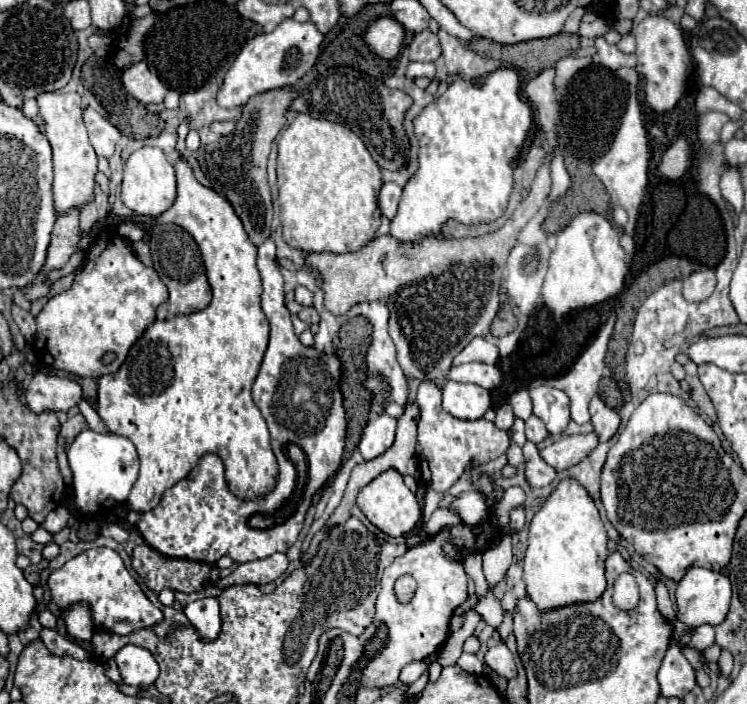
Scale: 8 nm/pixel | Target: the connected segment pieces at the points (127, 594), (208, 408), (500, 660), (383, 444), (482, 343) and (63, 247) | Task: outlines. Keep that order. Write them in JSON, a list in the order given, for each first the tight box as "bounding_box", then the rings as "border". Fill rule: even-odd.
[{"bounding_box":[47,548,163,636],"border":[[[89,548],[75,558],[67,560],[61,568],[51,570],[47,578],[47,588],[51,600],[61,608],[69,608],[73,604],[87,604],[93,622],[105,630],[119,636],[127,636],[141,628],[151,628],[163,620],[161,608],[149,602],[143,594],[141,586],[125,568],[121,556],[111,548]]]},{"bounding_box":[97,156,279,512],"border":[[[179,156],[175,160],[175,172],[177,198],[169,210],[157,218],[131,214],[123,222],[135,224],[139,228],[173,222],[187,230],[201,250],[209,284],[213,286],[213,300],[205,310],[175,316],[171,320],[155,320],[133,344],[119,372],[99,378],[97,412],[101,420],[111,434],[129,438],[139,452],[139,478],[127,498],[129,508],[135,512],[147,512],[155,508],[161,502],[163,492],[183,480],[197,464],[199,456],[207,452],[219,454],[225,464],[227,488],[241,500],[259,500],[261,496],[269,494],[275,488],[279,474],[277,458],[269,442],[269,430],[251,398],[251,386],[255,382],[255,374],[259,372],[259,362],[263,362],[263,350],[267,350],[267,318],[263,318],[263,310],[259,310],[259,294],[263,292],[263,286],[255,264],[257,248],[243,230],[243,224],[231,202],[213,188],[199,184],[185,158]]]},{"bounding_box":[485,642,517,680],"border":[[[499,642],[495,648],[489,648],[485,660],[487,660],[487,666],[493,668],[503,678],[511,680],[517,676],[517,666],[515,666],[513,654],[509,652],[509,648],[503,642]]]},{"bounding_box":[359,414,397,460],"border":[[[379,414],[375,418],[371,418],[363,430],[361,442],[359,442],[359,452],[365,460],[373,460],[377,456],[381,456],[395,440],[395,430],[397,430],[397,420],[387,416],[387,414]]]},{"bounding_box":[455,338,499,366],"border":[[[473,338],[461,354],[455,356],[455,366],[461,362],[483,362],[483,364],[495,364],[499,360],[499,350],[493,342],[487,342],[485,338]]]},{"bounding_box":[43,210,79,274],"border":[[[71,210],[71,214],[65,214],[57,218],[55,228],[51,232],[51,244],[47,248],[47,258],[43,266],[43,274],[63,268],[73,252],[77,252],[79,242],[79,210]]]}]

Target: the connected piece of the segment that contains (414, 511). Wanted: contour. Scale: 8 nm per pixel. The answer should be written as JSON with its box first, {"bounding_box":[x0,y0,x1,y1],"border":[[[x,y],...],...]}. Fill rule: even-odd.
{"bounding_box":[357,468,421,536],"border":[[[393,468],[381,472],[375,480],[371,480],[367,486],[361,488],[357,496],[357,506],[363,510],[363,514],[371,524],[375,524],[379,530],[383,530],[389,536],[403,536],[411,532],[421,520],[421,506],[415,494],[405,486],[403,476]]]}

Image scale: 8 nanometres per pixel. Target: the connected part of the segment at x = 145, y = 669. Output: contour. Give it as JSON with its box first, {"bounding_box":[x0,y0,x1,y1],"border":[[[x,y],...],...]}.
{"bounding_box":[115,644,159,688],"border":[[[125,644],[117,654],[115,662],[121,672],[123,684],[149,688],[159,676],[159,664],[155,662],[153,654],[147,648]]]}

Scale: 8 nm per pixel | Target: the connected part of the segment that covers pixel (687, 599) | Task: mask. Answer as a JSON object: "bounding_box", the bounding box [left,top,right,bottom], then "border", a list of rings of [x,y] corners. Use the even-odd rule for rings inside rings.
{"bounding_box":[675,566,731,626],"border":[[[693,566],[687,570],[687,574],[677,582],[675,590],[675,600],[677,600],[677,618],[683,620],[689,626],[717,626],[723,622],[729,610],[729,600],[731,600],[731,582],[725,574],[721,572],[711,572],[707,568]]]}

